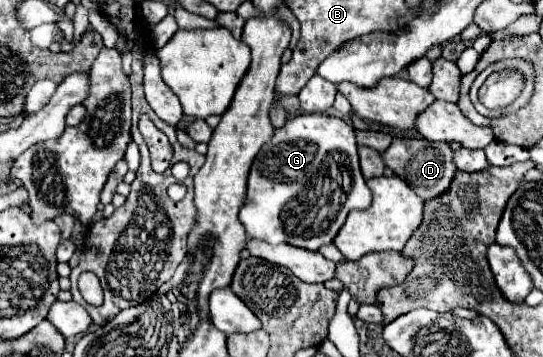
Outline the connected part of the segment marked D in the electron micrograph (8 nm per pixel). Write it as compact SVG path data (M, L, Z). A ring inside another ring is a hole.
M394 139L388 151L384 151L382 159L386 167L404 179L422 199L436 199L444 195L456 173L456 167L452 163L452 149L448 143L432 143L426 139Z

